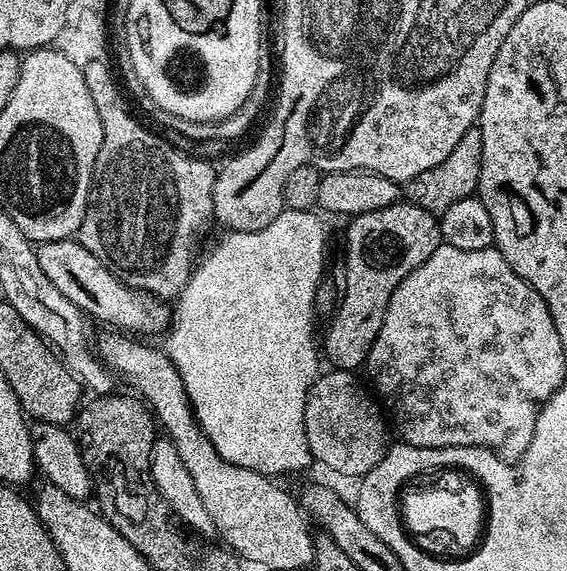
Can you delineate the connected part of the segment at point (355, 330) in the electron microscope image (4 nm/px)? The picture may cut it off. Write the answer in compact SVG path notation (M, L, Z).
M399 199L394 205L379 207L379 211L361 213L348 224L345 229L345 286L339 289L333 318L325 329L323 357L334 369L357 371L364 366L371 343L375 343L379 327L383 327L387 303L391 303L395 287L399 287L415 267L427 263L431 251L443 242L438 218L409 199Z

